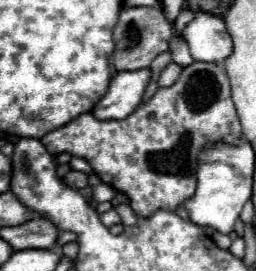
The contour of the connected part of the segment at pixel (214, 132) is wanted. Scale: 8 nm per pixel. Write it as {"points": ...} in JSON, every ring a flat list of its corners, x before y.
{"points":[[194,61,172,87,160,87,152,99,140,103,122,121,100,121,90,113,80,115,68,125,46,133,40,141,54,153,82,157,98,177,130,197,136,215,150,215,156,209,174,211,196,189,198,153,206,143,240,143,240,121,230,97,226,69,216,63]]}

